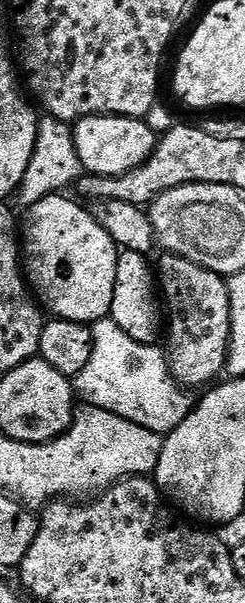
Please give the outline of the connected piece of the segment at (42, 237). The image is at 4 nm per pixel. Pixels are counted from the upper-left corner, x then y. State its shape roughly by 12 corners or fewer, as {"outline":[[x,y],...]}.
{"outline":[[79,200],[22,217],[22,272],[53,318],[112,312],[120,253]]}

